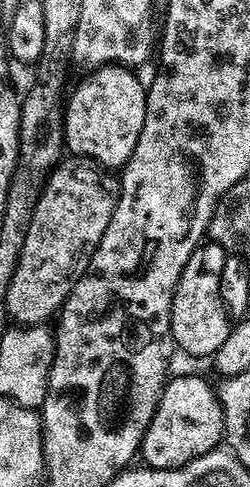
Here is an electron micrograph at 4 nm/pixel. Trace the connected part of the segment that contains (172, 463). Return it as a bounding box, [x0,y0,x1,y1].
[141,376,224,468]

